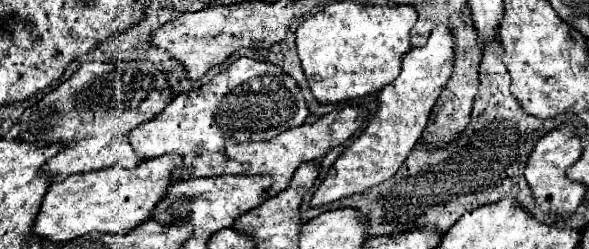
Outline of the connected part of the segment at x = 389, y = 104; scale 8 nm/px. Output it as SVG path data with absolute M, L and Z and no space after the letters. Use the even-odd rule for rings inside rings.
M438 24L422 48L412 48L402 60L400 76L384 86L378 94L378 112L370 120L368 128L342 152L334 162L328 176L314 192L312 206L324 206L328 202L364 192L388 178L392 178L404 164L412 148L422 138L422 130L428 124L432 106L436 104L444 84L452 78L454 68L454 34L446 24Z

